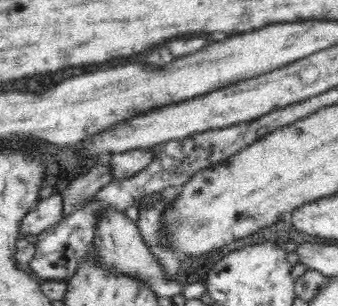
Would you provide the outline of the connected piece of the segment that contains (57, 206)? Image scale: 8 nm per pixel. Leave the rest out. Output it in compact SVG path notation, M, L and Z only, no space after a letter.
M45 193L37 203L37 207L24 215L24 219L19 225L21 236L39 236L43 231L48 231L62 221L62 212L62 195Z

